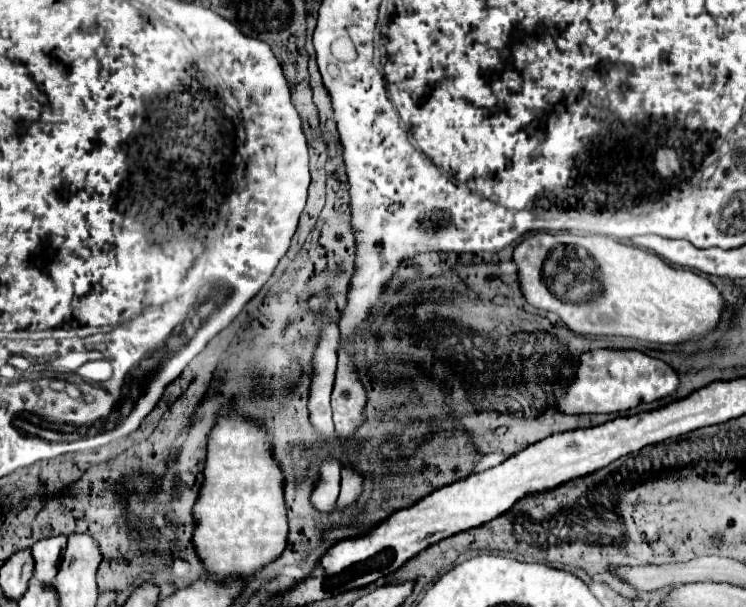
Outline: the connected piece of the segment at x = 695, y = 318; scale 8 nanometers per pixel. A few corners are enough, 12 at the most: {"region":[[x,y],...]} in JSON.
{"region":[[605,235],[515,245],[519,289],[581,335],[699,341],[709,279]]}

